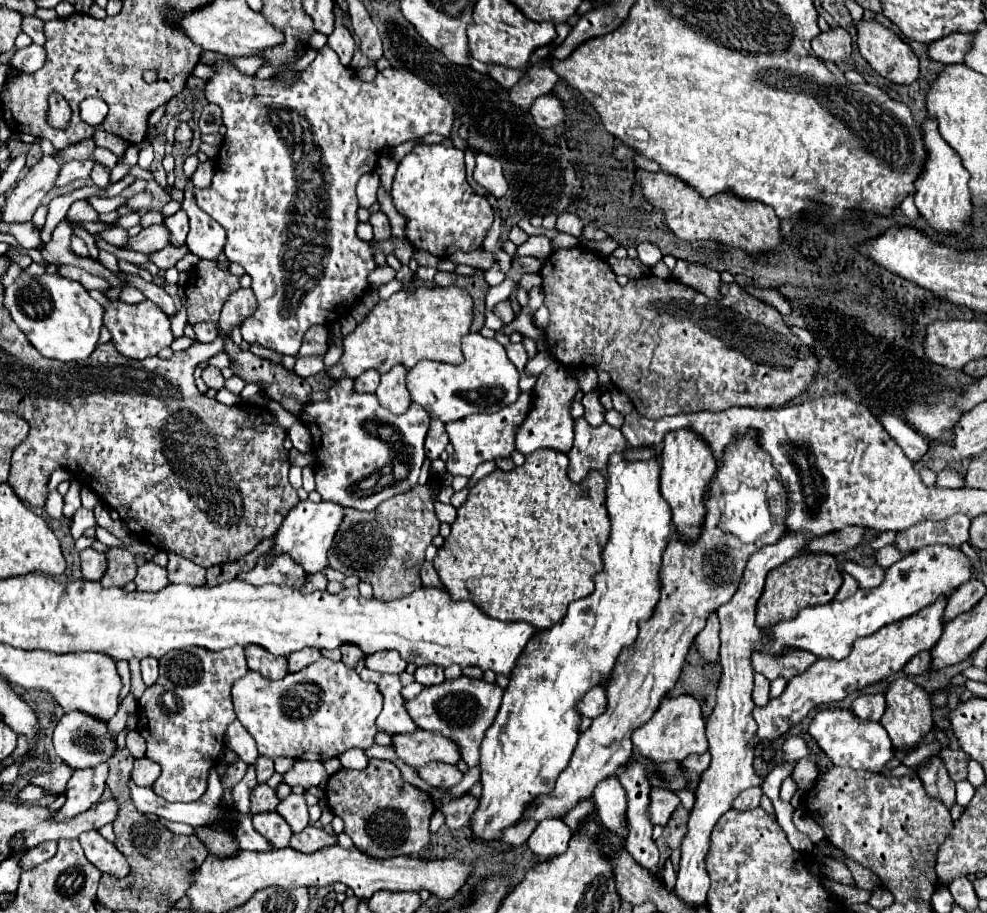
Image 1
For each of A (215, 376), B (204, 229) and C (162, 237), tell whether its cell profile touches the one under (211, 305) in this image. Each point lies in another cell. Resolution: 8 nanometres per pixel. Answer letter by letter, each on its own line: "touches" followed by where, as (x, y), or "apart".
A: apart
B: touches (208, 259)
C: apart

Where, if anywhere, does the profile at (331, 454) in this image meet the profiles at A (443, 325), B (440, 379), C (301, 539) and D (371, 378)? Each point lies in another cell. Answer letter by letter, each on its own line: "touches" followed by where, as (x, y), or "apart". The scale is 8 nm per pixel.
A: touches (344, 377)
B: touches (423, 408)
C: touches (335, 502)
D: touches (359, 392)

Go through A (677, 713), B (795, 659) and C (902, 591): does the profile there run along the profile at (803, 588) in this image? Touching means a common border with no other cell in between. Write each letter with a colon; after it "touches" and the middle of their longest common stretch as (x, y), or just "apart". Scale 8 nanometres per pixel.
A: apart
B: apart
C: touches (798, 613)

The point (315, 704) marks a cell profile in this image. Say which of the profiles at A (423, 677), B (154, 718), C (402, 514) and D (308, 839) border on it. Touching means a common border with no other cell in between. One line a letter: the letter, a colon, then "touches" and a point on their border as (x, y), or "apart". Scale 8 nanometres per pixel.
A: apart
B: touches (231, 694)
C: apart
D: apart

